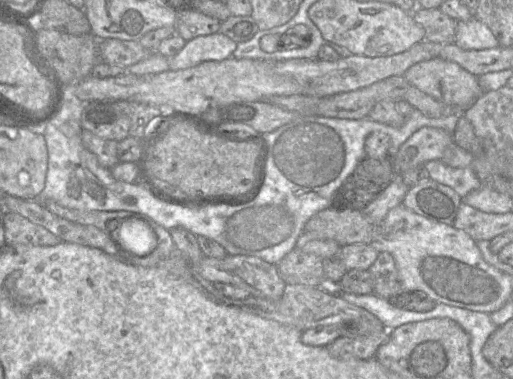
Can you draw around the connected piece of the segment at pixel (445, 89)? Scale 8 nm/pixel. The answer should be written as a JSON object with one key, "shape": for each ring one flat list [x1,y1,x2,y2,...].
{"shape":[[440,58,411,66,404,77,411,86,459,109,469,107,483,92,477,76,455,62]]}

